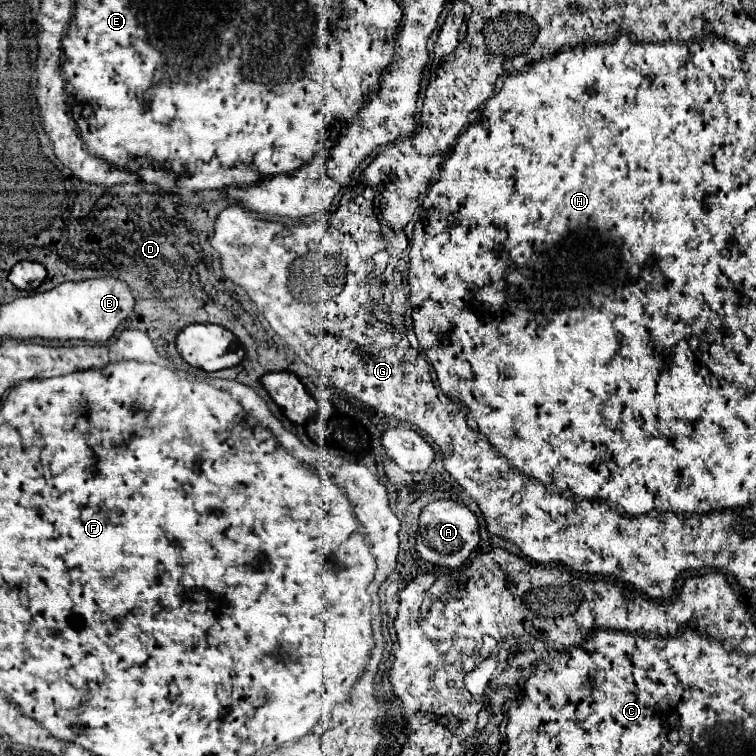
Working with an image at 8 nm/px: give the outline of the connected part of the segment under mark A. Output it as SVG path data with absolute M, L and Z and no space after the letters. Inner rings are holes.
M440 500L440 502L428 504L422 510L420 520L418 520L416 550L424 560L428 560L440 568L456 570L468 560L470 552L478 546L478 542L480 542L478 520L470 508L450 502L450 500Z

